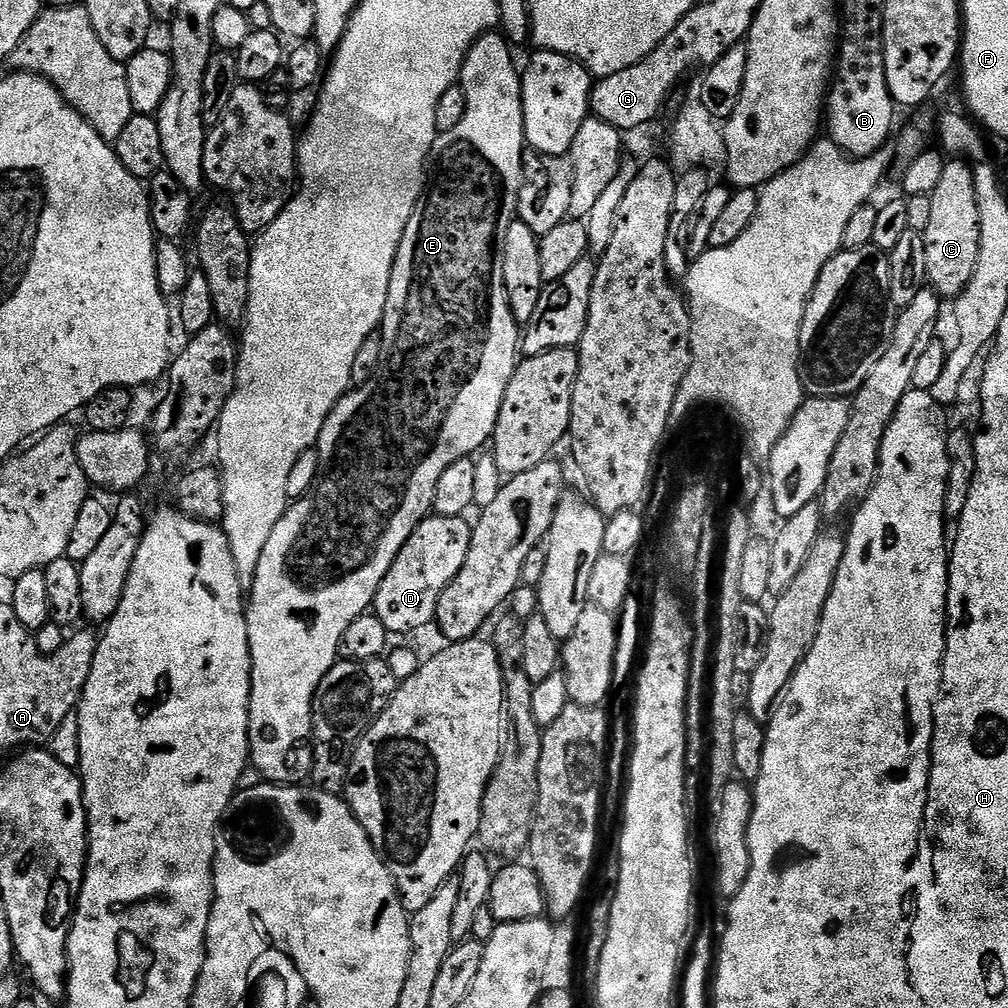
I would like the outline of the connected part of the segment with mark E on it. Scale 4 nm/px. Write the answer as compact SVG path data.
M493 30L478 37L474 46L470 46L466 54L458 81L458 87L466 94L466 114L462 114L462 122L458 122L454 130L439 133L436 141L432 143L430 167L426 172L428 185L402 234L402 242L398 246L398 254L390 274L386 310L378 329L382 342L382 358L378 370L372 375L370 382L345 392L342 399L334 406L332 413L326 418L318 441L320 472L316 475L312 489L301 500L291 501L278 526L274 526L270 539L262 550L262 559L258 561L258 570L254 574L252 587L246 596L248 645L252 655L252 693L248 707L250 764L251 767L260 771L265 781L276 786L300 786L311 777L312 699L322 678L332 669L333 664L337 663L342 634L346 634L346 626L350 626L354 618L365 615L373 607L378 586L382 586L382 578L386 578L386 570L394 566L394 558L398 558L398 550L406 546L410 534L414 534L416 527L432 512L438 478L442 478L442 474L454 462L469 459L491 441L492 432L498 422L498 410L506 394L506 386L518 363L518 345L522 340L522 328L517 324L508 305L508 295L504 292L501 255L504 250L506 230L510 230L510 222L517 219L516 203L520 197L520 183L524 177L522 158L526 151L522 90L520 89L521 73L518 71L518 64L516 68L515 62L512 61L511 51L513 52L513 49L507 39L499 31Z

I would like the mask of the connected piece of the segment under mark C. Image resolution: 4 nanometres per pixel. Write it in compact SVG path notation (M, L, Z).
M945 163L942 178L930 196L930 222L924 230L926 242L926 274L933 292L941 298L961 296L964 287L974 278L980 245L978 218L978 180L968 173L964 164Z

